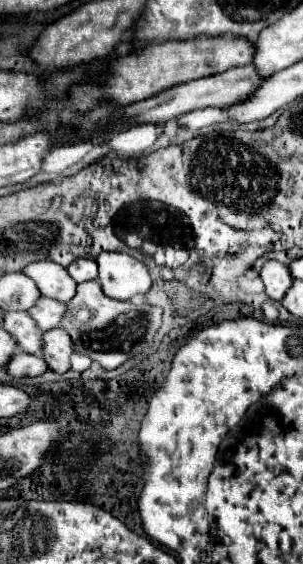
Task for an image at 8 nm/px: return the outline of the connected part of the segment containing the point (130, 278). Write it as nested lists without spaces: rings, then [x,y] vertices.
[[[101,253],[97,257],[103,293],[111,299],[129,301],[137,293],[151,289],[151,275],[143,261],[125,253]]]

